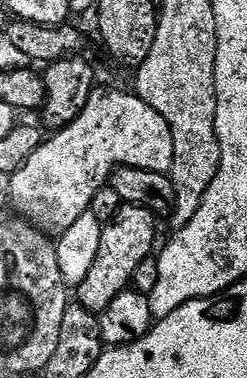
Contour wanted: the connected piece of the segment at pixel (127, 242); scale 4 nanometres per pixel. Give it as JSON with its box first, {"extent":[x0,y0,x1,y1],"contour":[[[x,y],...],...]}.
{"extent":[75,206,158,313],"contour":[[[122,206],[110,223],[104,224],[102,229],[102,241],[99,244],[99,253],[95,256],[95,263],[88,270],[87,277],[81,284],[75,287],[75,299],[82,303],[89,311],[100,313],[119,297],[130,286],[133,274],[141,267],[141,262],[152,256],[153,242],[157,239],[158,216],[152,215],[142,207]]]}

